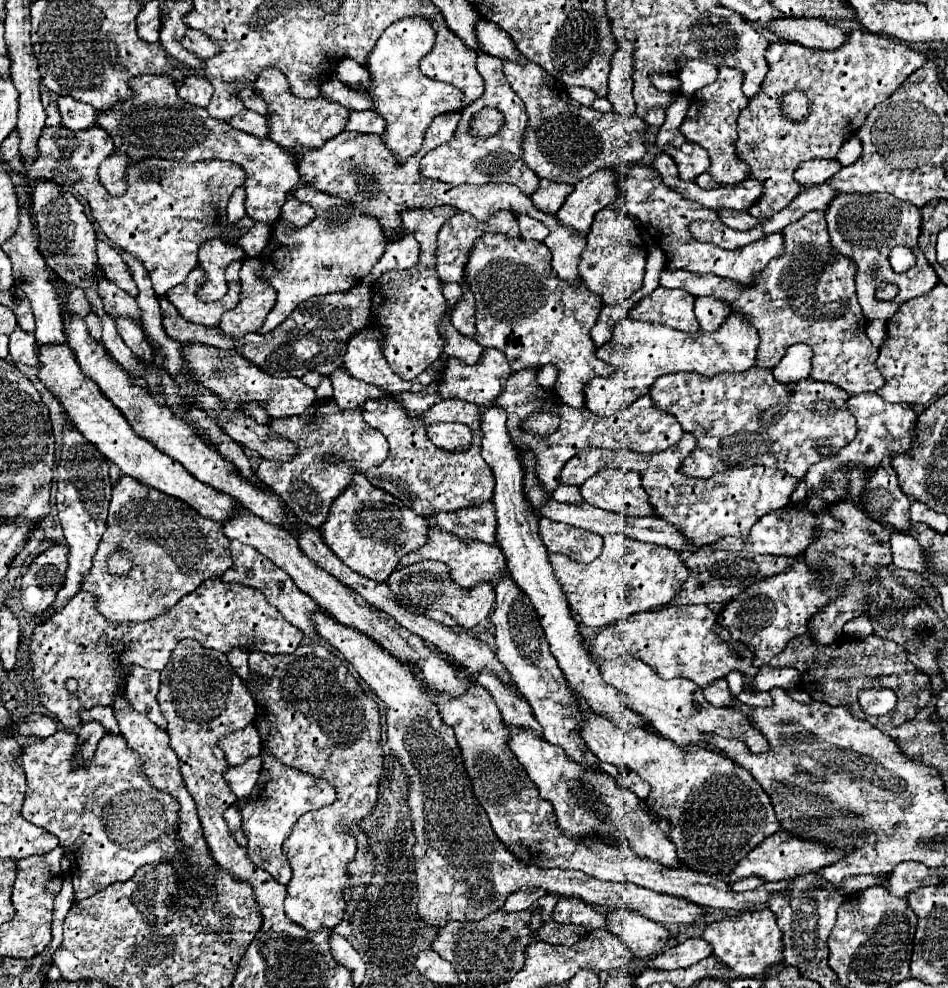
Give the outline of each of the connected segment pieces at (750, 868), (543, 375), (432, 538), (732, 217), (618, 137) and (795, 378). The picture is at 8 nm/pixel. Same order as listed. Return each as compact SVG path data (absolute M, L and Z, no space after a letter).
M780 830L780 832L764 838L764 842L760 842L744 860L740 860L736 864L736 868L732 868L732 872L718 874L718 878L728 884L734 884L734 882L750 878L750 876L764 878L764 882L778 882L778 880L786 880L786 878L792 878L792 876L804 874L804 872L820 872L820 868L834 864L842 856L844 856L844 852L840 848L826 848L822 844L812 844L808 840L800 840L800 838Z
M546 364L538 372L538 382L544 384L544 388L552 388L554 382L556 382L556 376L558 376L558 368L552 366L552 364Z
M430 528L430 534L428 534L428 542L416 550L416 552L410 552L410 556L404 556L404 560L400 560L398 568L400 566L410 566L414 562L420 562L420 560L440 560L444 564L450 566L450 572L452 572L452 578L462 586L462 588L472 588L476 586L478 582L496 582L500 578L502 572L506 572L506 560L504 560L504 554L502 550L496 546L496 544L484 544L484 542L472 542L472 544L460 544L460 540L456 540L456 536L448 534L448 532L440 532L440 528Z
M720 210L718 216L720 216L720 220L728 228L734 228L734 230L752 230L752 228L756 228L756 226L760 226L760 224L766 222L764 218L762 220L756 220L748 212L724 212L724 210Z
M504 58L502 68L508 84L514 92L518 92L526 106L528 126L522 140L522 160L538 178L576 184L596 170L618 164L634 164L644 156L646 146L638 132L644 130L646 122L638 116L624 118L618 112L604 114L576 104L564 92L566 86L528 58L526 62Z
M798 343L790 346L784 358L776 364L774 378L786 386L798 384L810 374L810 358L812 350L807 344Z

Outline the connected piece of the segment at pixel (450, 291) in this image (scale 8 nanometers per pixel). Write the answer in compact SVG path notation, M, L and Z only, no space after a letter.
M454 282L454 284L442 284L442 288L444 288L444 296L446 296L446 300L448 300L448 306L452 308L452 306L456 304L456 300L462 296L460 286Z

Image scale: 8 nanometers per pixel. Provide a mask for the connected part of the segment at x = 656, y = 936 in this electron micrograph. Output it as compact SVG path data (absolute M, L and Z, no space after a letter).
M620 908L606 913L607 929L620 936L620 940L634 952L636 960L646 960L660 954L666 946L666 938L670 932L644 916L636 916L636 912L628 912L628 908Z

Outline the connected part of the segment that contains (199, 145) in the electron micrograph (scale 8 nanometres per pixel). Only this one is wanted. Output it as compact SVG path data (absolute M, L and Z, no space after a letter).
M136 76L136 80L132 80L132 90L136 92L136 96L132 100L120 102L120 104L116 104L116 108L98 114L98 126L102 126L114 138L114 144L116 144L116 154L110 156L108 160L104 160L98 170L102 184L110 194L124 192L126 164L132 160L148 158L148 156L162 156L162 158L170 158L170 160L178 160L178 162L198 162L198 160L218 158L218 160L228 160L228 162L240 164L248 176L246 184L244 184L244 188L246 188L246 214L252 216L254 220L264 222L264 224L272 224L278 218L288 190L310 186L310 184L302 184L302 180L300 180L298 156L294 152L288 152L286 148L278 146L272 140L260 140L256 136L248 136L248 134L232 128L230 124L224 124L220 120L212 120L204 108L196 108L196 106L180 100L180 96L176 94L176 88L174 88L172 80L168 80L168 76Z

